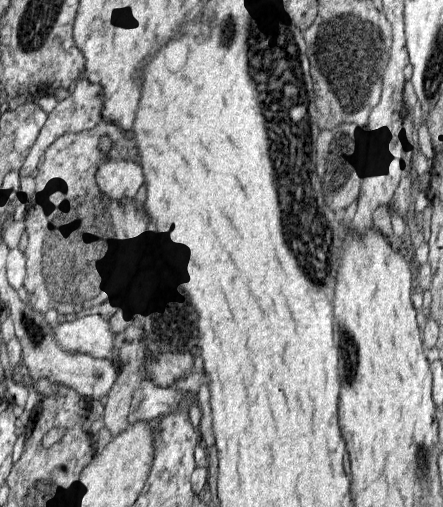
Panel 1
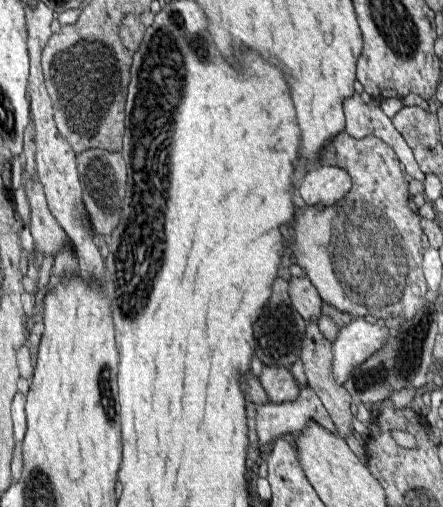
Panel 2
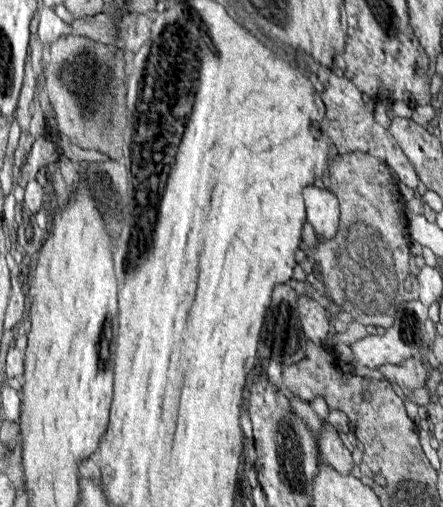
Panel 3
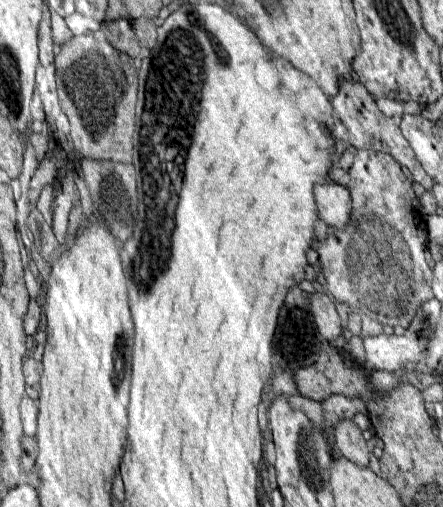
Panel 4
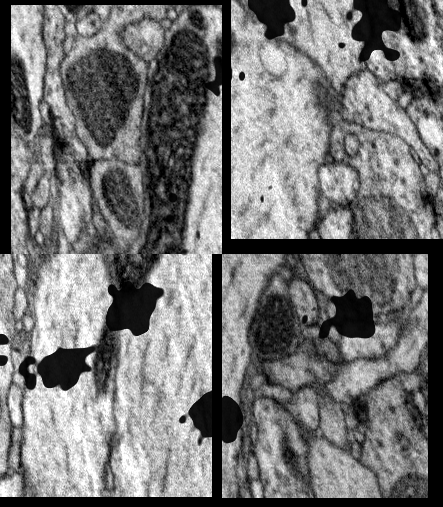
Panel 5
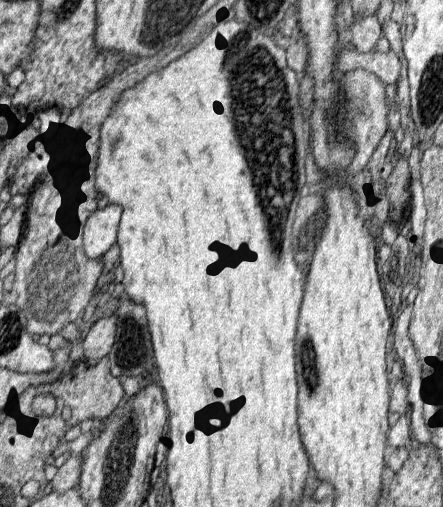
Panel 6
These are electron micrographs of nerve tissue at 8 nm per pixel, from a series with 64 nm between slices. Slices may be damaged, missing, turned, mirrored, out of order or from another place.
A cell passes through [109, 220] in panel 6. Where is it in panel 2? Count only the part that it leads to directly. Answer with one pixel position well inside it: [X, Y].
[327, 185]

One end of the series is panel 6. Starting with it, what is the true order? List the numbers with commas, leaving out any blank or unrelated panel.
6, 3, 4, 5, 1, 2

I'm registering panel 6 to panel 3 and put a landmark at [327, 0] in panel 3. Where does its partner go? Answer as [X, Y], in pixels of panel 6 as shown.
[115, 12]

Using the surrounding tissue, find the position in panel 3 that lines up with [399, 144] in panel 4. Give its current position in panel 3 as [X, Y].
[385, 143]

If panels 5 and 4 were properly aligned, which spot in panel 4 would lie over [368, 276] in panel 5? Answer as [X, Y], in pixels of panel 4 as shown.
[383, 285]

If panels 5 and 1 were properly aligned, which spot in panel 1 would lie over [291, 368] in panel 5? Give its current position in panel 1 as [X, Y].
[152, 363]

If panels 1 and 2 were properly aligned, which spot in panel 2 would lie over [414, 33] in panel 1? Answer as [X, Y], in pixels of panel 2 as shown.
[23, 65]

